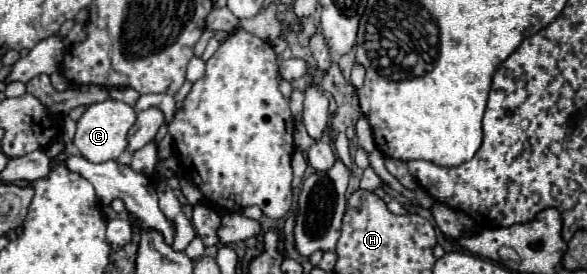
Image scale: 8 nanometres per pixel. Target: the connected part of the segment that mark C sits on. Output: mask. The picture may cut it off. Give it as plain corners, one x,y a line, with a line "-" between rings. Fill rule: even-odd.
104,100
88,106
88,110
78,120
78,130
74,136
74,146
90,162
116,160
122,152
128,150
128,130
136,122
136,112
132,106
116,100

